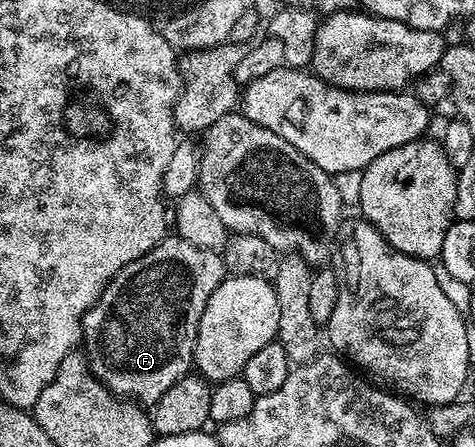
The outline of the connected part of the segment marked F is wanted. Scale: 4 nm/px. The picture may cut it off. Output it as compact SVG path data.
M168 236L152 250L133 260L105 288L105 292L87 310L83 318L82 345L87 345L85 357L91 371L120 398L134 400L144 407L154 407L177 380L192 373L195 360L195 341L205 304L209 296L222 284L225 277L222 253L197 248L189 240Z

